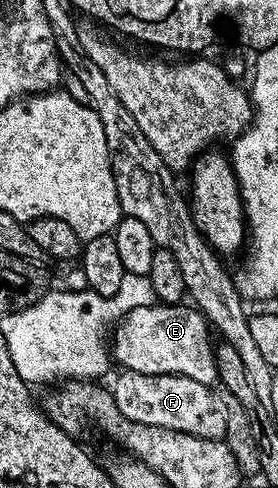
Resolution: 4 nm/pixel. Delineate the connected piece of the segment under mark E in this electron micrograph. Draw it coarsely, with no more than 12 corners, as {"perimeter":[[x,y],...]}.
{"perimeter":[[193,305],[132,309],[112,359],[145,375],[219,382],[212,328]]}

